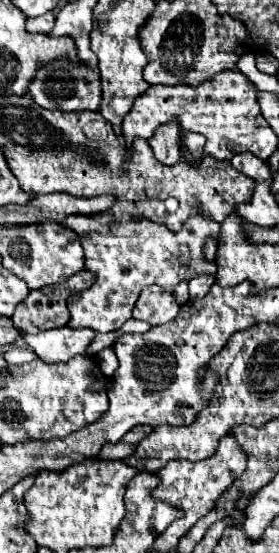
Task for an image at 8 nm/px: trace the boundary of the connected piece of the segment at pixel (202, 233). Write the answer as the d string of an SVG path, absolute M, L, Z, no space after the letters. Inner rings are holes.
M201 212L193 214L179 232L171 232L165 224L153 222L149 218L141 218L141 220L129 220L129 222L99 222L91 216L83 216L83 214L71 214L67 216L63 222L63 226L69 226L77 232L77 236L81 238L81 246L85 250L85 270L95 274L95 282L91 288L79 292L79 294L71 294L67 300L67 308L69 308L69 328L91 328L93 332L111 332L111 330L119 330L133 314L135 302L141 294L141 290L145 286L157 284L169 292L175 290L177 284L181 282L189 282L195 276L201 274L217 274L217 260L207 260L205 256L205 244L209 238L213 238L215 242L219 242L219 234L221 234L221 224L215 222L213 218L203 216Z

